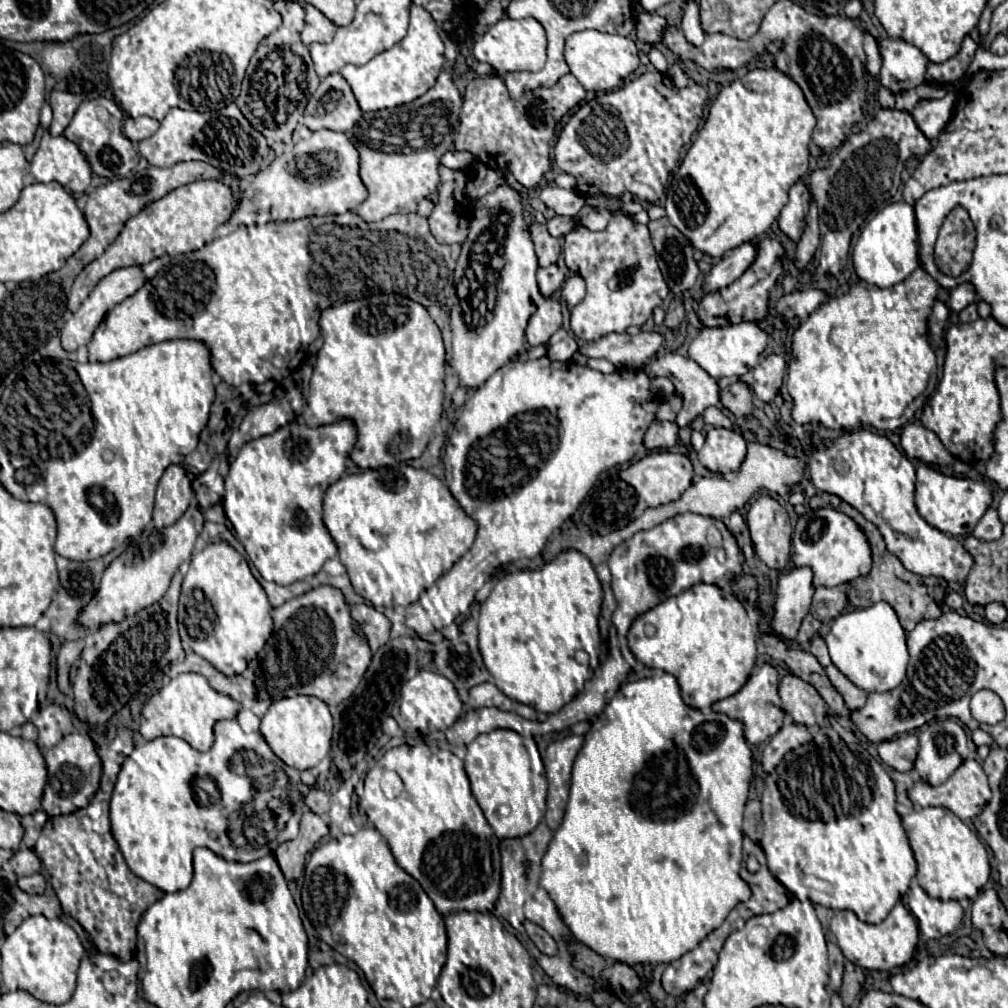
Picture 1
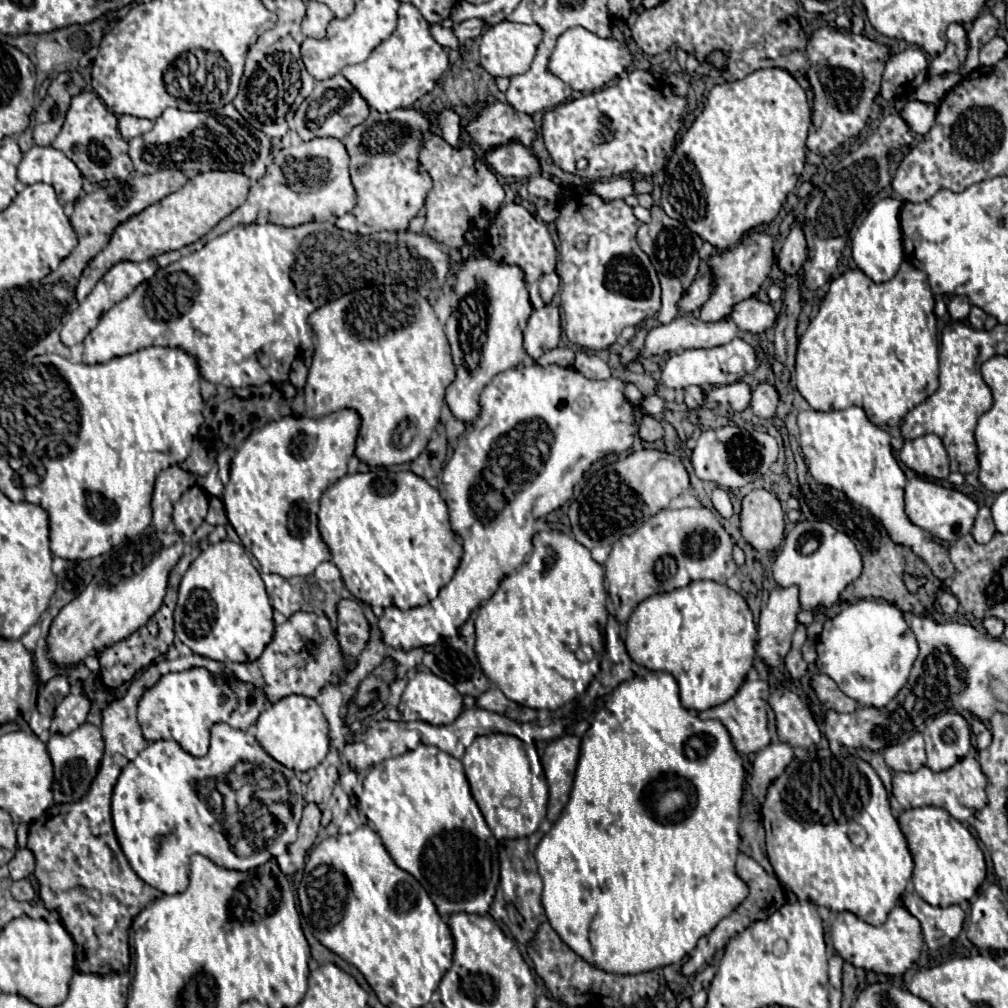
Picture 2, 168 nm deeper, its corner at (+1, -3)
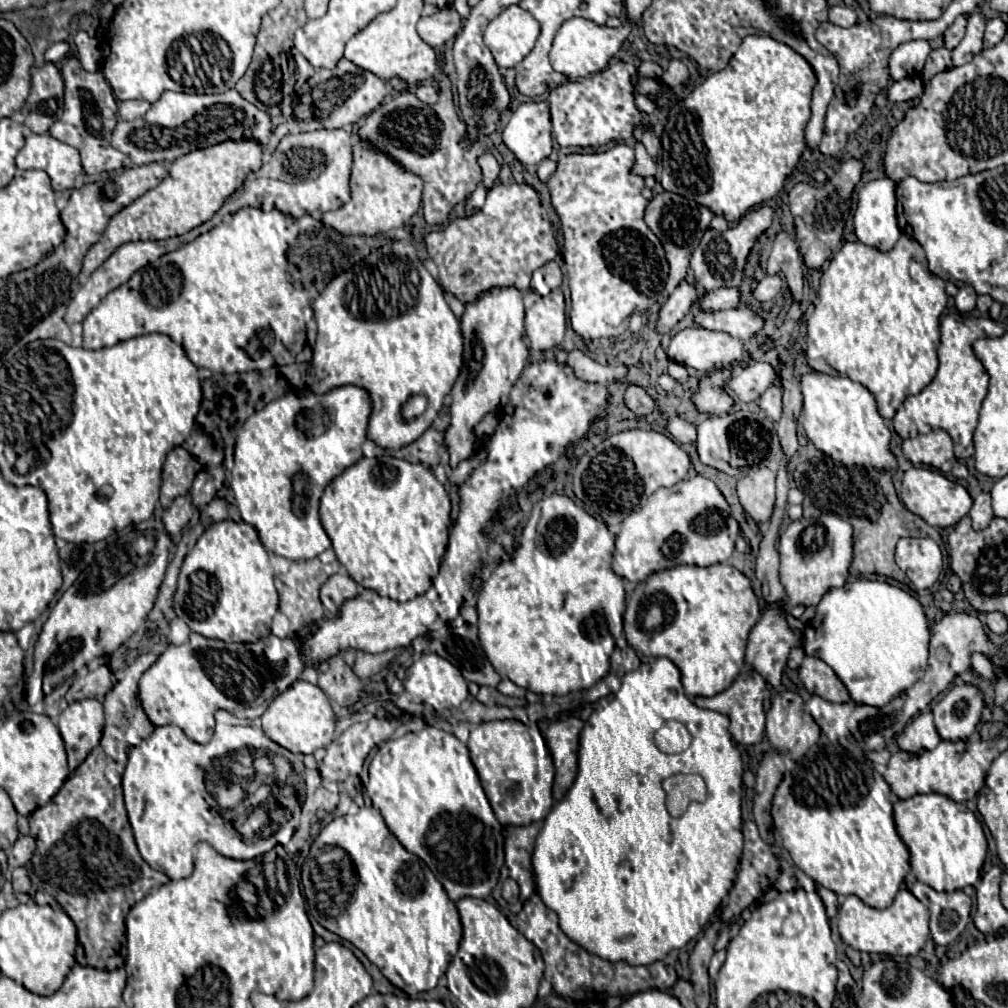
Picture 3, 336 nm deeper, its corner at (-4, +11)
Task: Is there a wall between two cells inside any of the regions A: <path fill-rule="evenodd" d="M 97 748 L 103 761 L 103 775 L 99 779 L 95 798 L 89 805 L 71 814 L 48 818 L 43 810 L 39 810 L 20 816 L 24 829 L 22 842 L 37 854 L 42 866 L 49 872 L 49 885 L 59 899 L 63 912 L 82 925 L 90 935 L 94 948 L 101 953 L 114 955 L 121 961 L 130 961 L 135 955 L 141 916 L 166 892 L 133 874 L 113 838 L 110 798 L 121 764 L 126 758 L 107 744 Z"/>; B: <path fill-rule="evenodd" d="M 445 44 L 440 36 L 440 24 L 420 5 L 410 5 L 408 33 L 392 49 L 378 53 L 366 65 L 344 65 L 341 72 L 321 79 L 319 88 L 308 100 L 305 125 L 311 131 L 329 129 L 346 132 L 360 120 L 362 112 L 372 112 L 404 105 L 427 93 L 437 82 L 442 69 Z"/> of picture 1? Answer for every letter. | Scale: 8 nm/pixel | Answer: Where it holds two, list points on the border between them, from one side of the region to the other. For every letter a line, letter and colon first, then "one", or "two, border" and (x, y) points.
A: two, border (48, 818), (36, 838), (34, 850)
B: two, border (340, 72), (339, 74), (349, 85), (352, 95), (362, 111)

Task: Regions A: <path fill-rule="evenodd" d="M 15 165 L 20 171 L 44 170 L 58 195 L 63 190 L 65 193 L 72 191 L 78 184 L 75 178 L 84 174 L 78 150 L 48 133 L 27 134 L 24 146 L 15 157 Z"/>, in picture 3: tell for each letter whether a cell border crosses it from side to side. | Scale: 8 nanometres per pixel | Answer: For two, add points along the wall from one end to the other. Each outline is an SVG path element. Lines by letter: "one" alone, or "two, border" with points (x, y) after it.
A: one

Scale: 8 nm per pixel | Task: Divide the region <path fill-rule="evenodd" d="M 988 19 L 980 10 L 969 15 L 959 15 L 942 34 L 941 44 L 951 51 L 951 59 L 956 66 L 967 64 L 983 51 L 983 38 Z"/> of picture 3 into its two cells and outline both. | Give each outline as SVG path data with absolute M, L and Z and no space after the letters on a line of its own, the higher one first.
M980 10L973 11L968 15L968 23L965 36L960 44L951 51L951 59L956 66L967 64L983 51L983 38L988 19L981 14Z
M959 15L955 18L954 22L945 29L945 33L942 34L941 44L946 50L953 51L958 46L965 36L965 31L968 23L968 15Z

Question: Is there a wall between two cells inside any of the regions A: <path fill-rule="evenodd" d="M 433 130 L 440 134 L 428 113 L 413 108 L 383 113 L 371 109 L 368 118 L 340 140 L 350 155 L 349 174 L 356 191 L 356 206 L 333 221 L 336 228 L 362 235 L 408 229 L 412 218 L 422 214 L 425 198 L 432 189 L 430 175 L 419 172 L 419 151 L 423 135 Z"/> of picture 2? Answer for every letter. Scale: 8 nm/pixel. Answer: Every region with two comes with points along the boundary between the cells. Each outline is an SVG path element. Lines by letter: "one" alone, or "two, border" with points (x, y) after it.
A: one

